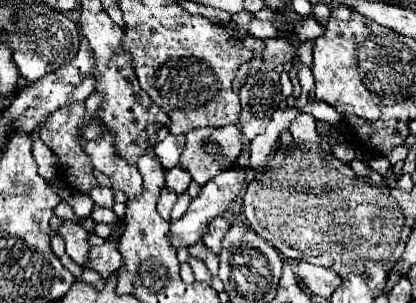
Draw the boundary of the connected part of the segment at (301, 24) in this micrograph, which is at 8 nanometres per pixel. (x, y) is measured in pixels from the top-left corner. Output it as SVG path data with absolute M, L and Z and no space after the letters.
M307 16L307 18L301 18L295 28L293 28L299 36L305 36L309 40L315 40L317 36L321 36L325 32L325 26L321 26L313 16Z

